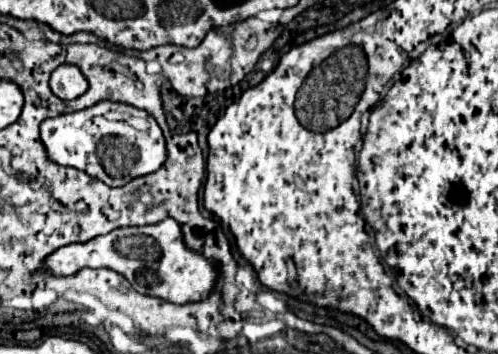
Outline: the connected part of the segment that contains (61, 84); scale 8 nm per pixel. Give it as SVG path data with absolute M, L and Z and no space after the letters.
M61 64L51 74L51 90L61 100L75 100L81 94L85 94L87 88L89 88L89 82L77 66Z

